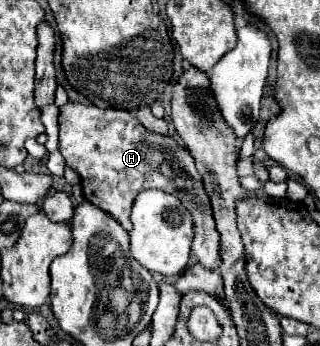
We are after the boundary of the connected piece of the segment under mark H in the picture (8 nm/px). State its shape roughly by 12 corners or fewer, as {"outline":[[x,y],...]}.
{"outline":[[69,102],[59,152],[85,200],[131,230],[147,188],[193,216],[191,254],[221,238],[191,154],[133,112]]}

